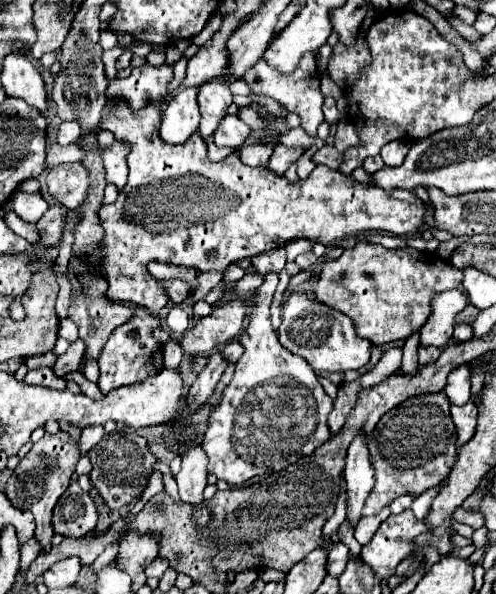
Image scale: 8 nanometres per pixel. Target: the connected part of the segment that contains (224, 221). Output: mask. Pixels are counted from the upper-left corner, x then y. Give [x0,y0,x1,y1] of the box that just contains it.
[99,97,425,313]

